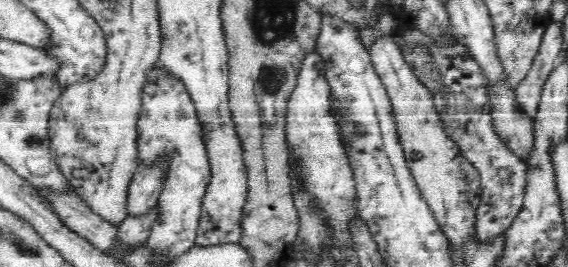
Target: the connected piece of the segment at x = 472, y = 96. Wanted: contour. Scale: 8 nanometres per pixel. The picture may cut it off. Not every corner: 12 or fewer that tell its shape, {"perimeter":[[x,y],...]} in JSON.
{"perimeter":[[431,46],[447,86],[435,105],[479,170],[473,237],[502,237],[522,210],[529,168],[496,135],[478,63]]}

